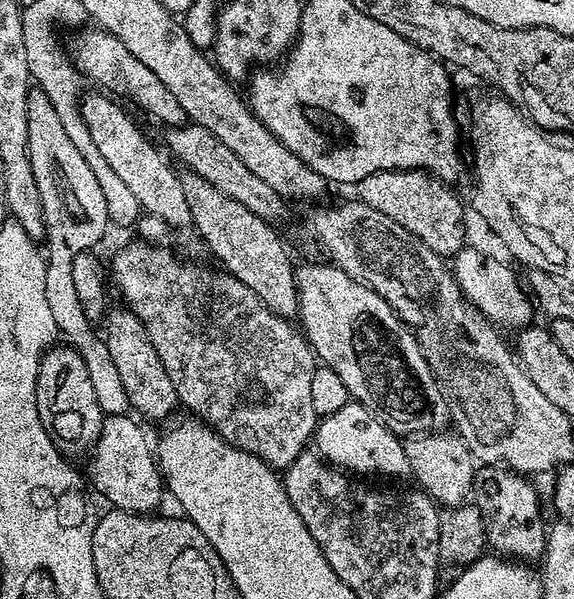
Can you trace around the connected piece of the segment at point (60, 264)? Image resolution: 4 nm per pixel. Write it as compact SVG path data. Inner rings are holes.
M28 88L27 91L27 122L29 123L29 163L33 167L33 179L37 183L37 195L41 195L43 204L43 222L47 228L45 238L45 299L49 299L49 311L53 311L53 323L60 334L85 359L89 367L89 375L93 379L93 392L97 394L97 403L101 403L104 414L127 413L129 406L125 387L121 387L121 379L117 379L117 371L113 367L113 359L109 359L109 347L102 336L95 334L96 326L85 314L81 303L77 299L77 291L73 291L73 275L71 274L71 259L73 251L91 251L95 244L102 239L109 228L105 197L101 193L101 186L93 175L92 168L85 163L84 156L77 151L75 144L65 133L64 124L57 115L49 97L43 89Z

